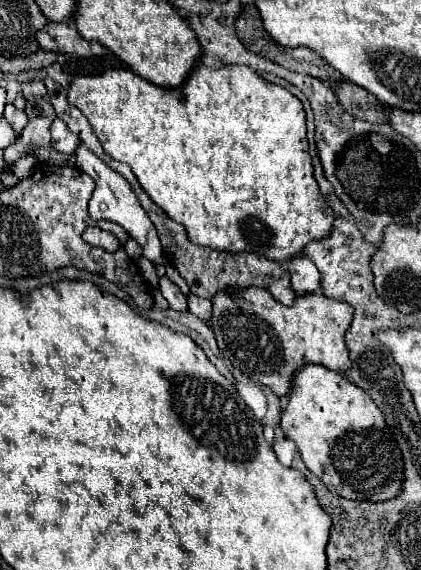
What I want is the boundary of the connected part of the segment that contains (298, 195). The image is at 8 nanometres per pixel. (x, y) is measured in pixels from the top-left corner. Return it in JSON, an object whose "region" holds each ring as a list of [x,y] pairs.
{"region":[[[202,62],[194,64],[194,68],[190,70],[188,78],[184,84],[176,86],[174,90],[170,88],[162,88],[162,86],[154,86],[146,80],[142,80],[140,76],[132,74],[130,70],[116,70],[110,68],[98,76],[76,76],[70,86],[68,86],[68,102],[74,104],[90,122],[94,134],[98,136],[104,152],[108,156],[112,156],[118,162],[126,162],[132,172],[136,174],[140,186],[144,188],[144,192],[176,222],[180,222],[186,232],[188,238],[198,244],[198,246],[208,246],[214,250],[226,250],[226,252],[256,252],[260,256],[266,256],[270,260],[276,262],[284,262],[296,254],[302,252],[302,248],[312,242],[312,240],[322,240],[330,234],[332,230],[332,210],[330,206],[324,202],[320,190],[318,190],[318,182],[314,180],[314,170],[312,170],[312,160],[308,154],[308,140],[306,140],[306,114],[302,108],[302,102],[288,92],[282,86],[276,86],[268,80],[264,80],[262,76],[258,76],[256,72],[252,72],[248,66],[218,66],[218,68],[208,68]]]}

